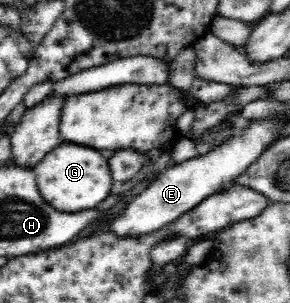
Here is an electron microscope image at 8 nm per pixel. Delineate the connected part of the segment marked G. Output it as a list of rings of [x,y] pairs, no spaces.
[[[63,141],[58,147],[48,152],[34,167],[38,189],[44,200],[62,213],[78,213],[86,209],[95,209],[112,191],[113,177],[108,159],[102,157],[100,150],[85,145],[76,145]]]

